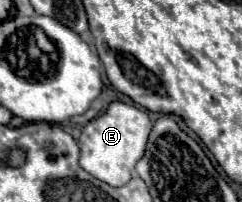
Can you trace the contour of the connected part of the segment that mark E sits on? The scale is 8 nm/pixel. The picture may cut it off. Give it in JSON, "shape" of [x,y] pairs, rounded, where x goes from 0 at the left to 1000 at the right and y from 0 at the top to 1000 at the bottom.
{"shape":[[[459,505],[401,584],[368,594],[343,624],[343,653],[326,673],[326,733],[335,733],[326,812],[351,851],[442,901],[450,921],[508,921],[550,871],[558,802],[591,772],[616,653],[624,653],[624,594],[607,554],[591,554],[550,515]]]}

